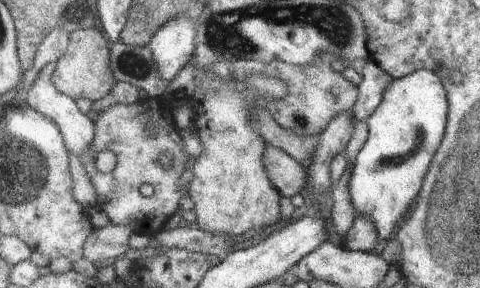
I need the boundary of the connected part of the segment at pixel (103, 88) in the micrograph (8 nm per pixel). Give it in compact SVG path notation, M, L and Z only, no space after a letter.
M97 27L72 31L69 34L66 52L57 60L52 75L53 85L62 94L78 98L88 98L92 102L104 98L114 86L112 68L108 64L108 40Z

